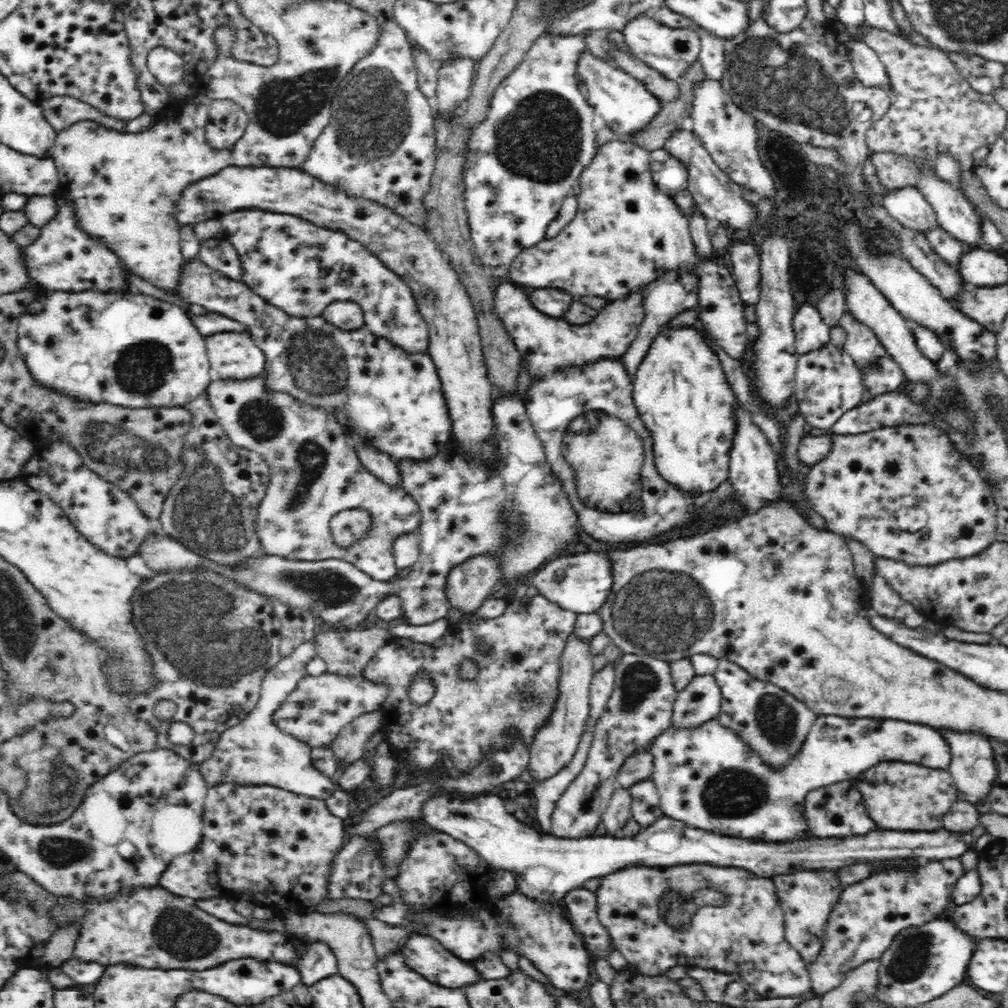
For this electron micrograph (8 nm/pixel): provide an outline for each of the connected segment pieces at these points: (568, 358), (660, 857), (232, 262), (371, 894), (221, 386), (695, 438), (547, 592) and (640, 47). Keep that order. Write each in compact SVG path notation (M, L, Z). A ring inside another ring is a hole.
M503 281L495 292L494 311L511 336L516 349L528 362L532 380L539 380L558 368L582 366L601 359L622 358L639 333L645 320L644 289L630 292L620 300L608 301L598 311L598 316L586 326L570 326L564 320L546 316L533 305L521 286Z
M494 794L486 798L476 798L476 802L462 802L458 796L447 797L440 795L429 798L421 809L420 821L429 825L430 829L448 834L456 840L466 843L473 848L482 859L501 870L512 870L518 874L518 892L531 900L539 900L547 904L562 903L567 892L579 889L591 878L603 877L634 865L654 867L670 867L680 864L704 864L716 867L742 868L757 877L772 879L776 875L797 872L819 872L826 869L835 873L838 869L850 867L859 863L872 863L873 861L891 861L893 859L917 860L958 860L970 850L974 850L971 843L966 843L964 833L950 832L944 828L936 831L910 831L875 830L863 836L848 837L845 839L823 838L808 840L790 840L787 843L758 843L752 840L728 837L692 828L673 818L658 818L650 828L642 829L638 835L632 837L592 836L580 840L567 840L548 834L538 834L536 830L528 828L521 823L517 814L508 814L505 808L506 800L501 800Z
M219 219L205 220L193 224L196 234L204 241L200 244L198 258L210 268L220 271L224 276L243 283L238 251L234 245L221 235L222 225Z
M368 837L354 838L337 852L331 864L331 874L329 876L329 896L330 899L364 899L374 901L378 894L382 894L382 878L384 878L384 868L381 866L381 859L376 850L378 845L367 841Z
M264 374L247 380L212 381L206 392L233 444L258 452L270 468L270 488L258 508L254 526L265 555L308 562L340 559L352 563L372 580L394 580L397 565L392 544L398 536L417 530L420 509L404 489L380 480L362 464L333 412L272 391ZM350 509L367 511L372 526L360 543L338 547L328 522L334 514Z
M665 324L659 331L633 378L633 399L643 424L651 432L659 476L671 486L697 497L702 492L715 491L729 479L729 453L736 432L736 421L732 417L735 394L727 382L723 364L710 347L709 337L699 326Z
M576 554L550 560L542 566L532 578L540 595L560 605L560 608L579 614L600 613L605 602L610 598L613 589L613 574L611 564L602 554Z
M647 13L631 20L624 27L622 34L624 42L638 59L650 68L660 71L664 78L676 83L698 61L702 33L698 33L698 30L693 30L693 28L670 28L668 25L656 22Z

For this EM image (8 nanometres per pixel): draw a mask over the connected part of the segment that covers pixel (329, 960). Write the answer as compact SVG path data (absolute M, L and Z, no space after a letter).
M326 943L306 944L305 952L294 967L301 976L301 982L310 986L338 972L337 956Z

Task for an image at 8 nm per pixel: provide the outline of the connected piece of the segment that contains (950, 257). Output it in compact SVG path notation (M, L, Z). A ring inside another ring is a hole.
M938 226L926 230L925 235L928 243L930 243L930 247L938 253L938 257L946 265L952 265L952 267L958 269L959 273L960 259L971 247L954 238L949 232Z

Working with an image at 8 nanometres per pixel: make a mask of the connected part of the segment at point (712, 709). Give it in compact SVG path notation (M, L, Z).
M714 675L695 676L684 690L677 692L673 703L670 727L674 729L693 729L702 723L718 716L721 707L722 695Z

